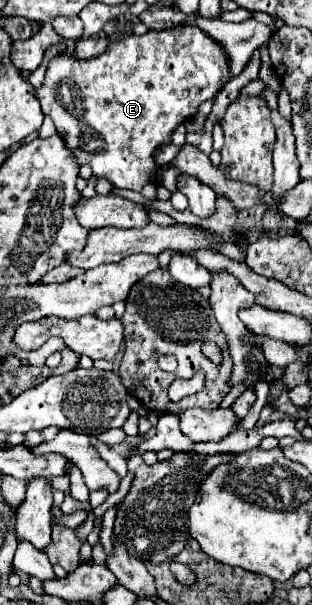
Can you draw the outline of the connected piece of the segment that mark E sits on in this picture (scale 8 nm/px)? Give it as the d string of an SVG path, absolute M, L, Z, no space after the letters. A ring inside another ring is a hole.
M178 25L178 27L172 27L172 29L164 29L164 31L148 31L144 35L126 35L124 39L116 41L116 43L110 43L108 49L104 53L100 53L98 57L92 57L92 59L74 59L72 55L70 57L52 57L48 61L48 67L46 67L46 77L44 77L44 83L40 89L34 89L34 95L38 97L40 101L40 107L44 111L44 115L48 115L54 125L56 125L56 131L58 135L62 135L62 139L66 141L66 149L70 147L70 153L74 153L78 165L90 165L92 173L96 177L102 177L102 179L108 179L114 187L118 189L130 189L130 191L138 191L142 193L148 201L156 201L156 189L158 189L158 165L154 161L154 151L160 147L160 145L166 145L170 143L170 137L172 137L172 131L184 123L188 117L196 115L200 103L204 103L206 99L214 97L218 93L218 89L226 83L226 79L230 77L230 71L228 71L228 61L224 57L224 51L222 47L210 39L204 31L200 31L198 27L194 25Z

